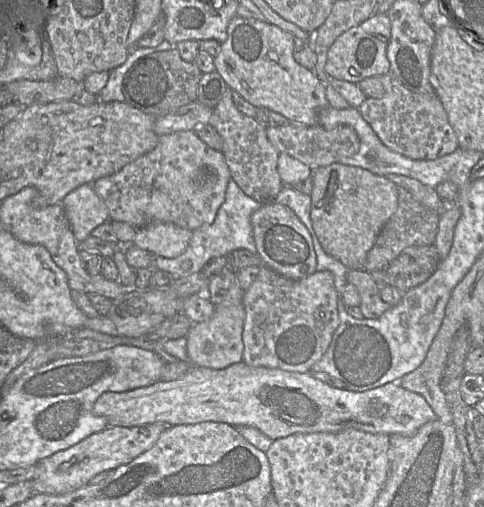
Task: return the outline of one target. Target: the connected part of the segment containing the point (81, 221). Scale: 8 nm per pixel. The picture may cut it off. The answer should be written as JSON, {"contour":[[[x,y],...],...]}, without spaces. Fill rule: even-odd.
{"contour":[[[83,184],[66,195],[62,206],[78,243],[99,225],[108,222],[109,212],[92,184]]]}

